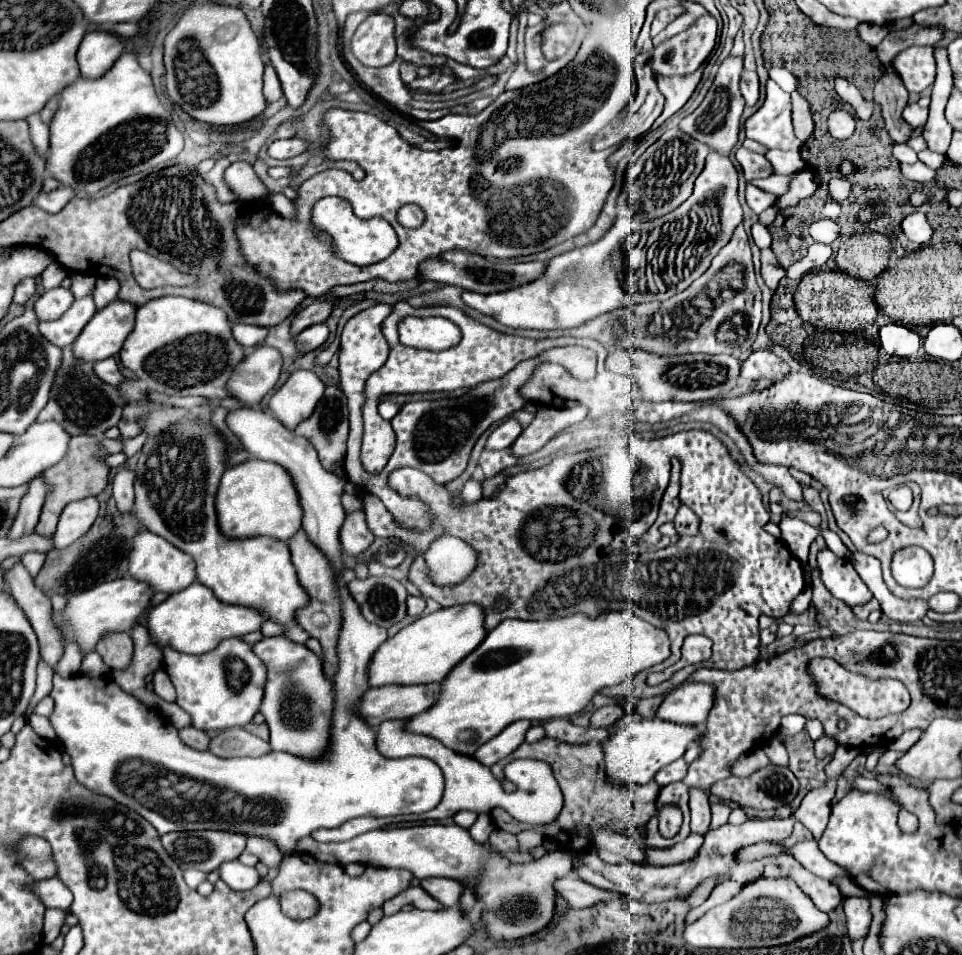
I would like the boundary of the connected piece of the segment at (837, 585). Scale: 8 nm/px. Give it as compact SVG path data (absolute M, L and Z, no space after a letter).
M828 548L818 552L818 570L824 586L850 607L866 604L874 598L870 588L856 574L852 562L838 558Z

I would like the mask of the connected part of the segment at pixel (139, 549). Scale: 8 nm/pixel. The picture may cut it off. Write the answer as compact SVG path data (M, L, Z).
M140 532L134 538L134 548L130 552L130 576L134 580L146 582L154 592L164 592L164 594L176 594L184 588L188 588L196 580L194 572L194 560L192 556L180 552L176 546L166 542L164 538L152 534L152 532Z

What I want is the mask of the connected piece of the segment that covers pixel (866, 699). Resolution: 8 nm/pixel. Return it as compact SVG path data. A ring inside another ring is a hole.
M814 658L808 664L808 671L813 680L818 682L818 692L840 702L846 704L848 708L852 708L856 714L864 716L864 718L882 718L888 714L900 714L908 708L910 704L910 694L904 688L904 684L900 684L894 678L884 678L884 680L868 680L868 676L860 676L854 672L848 672L842 664L836 664L830 658Z

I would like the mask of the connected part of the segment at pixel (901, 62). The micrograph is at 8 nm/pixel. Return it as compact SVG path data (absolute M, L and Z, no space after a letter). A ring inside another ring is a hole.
M912 46L894 58L894 68L908 92L920 94L934 84L936 62L930 46Z

